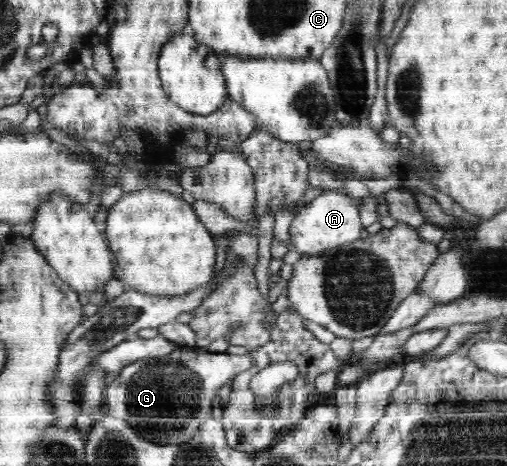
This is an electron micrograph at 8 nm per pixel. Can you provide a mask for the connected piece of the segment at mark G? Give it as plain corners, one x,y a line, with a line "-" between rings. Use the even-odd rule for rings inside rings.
183,347
173,350
169,355
163,357
150,357
146,359
140,359
138,361
138,365
129,368
121,368
121,371
117,373
114,377
111,377
109,381
106,383
106,387
104,388
104,398
106,399
106,404
108,404
108,410
110,410
110,416
114,416
114,418
118,418
118,416
124,416
124,420
129,422
129,426
132,426
134,433
140,432
140,438
146,438
148,441
153,442
154,444
184,444
184,442
180,442
180,440
186,440
186,436
184,434
196,434
200,428
200,424
210,416
212,412
212,404
214,404
214,396
216,396
216,392
220,392
220,388
222,386
226,386
228,382
232,382
235,376
238,376
240,372
244,372
248,370
250,366
254,364
252,361
252,357
250,355
234,355
227,352
224,353
211,353
208,350
204,350
200,347
-
138,424
148,424
148,426
154,426
152,430
154,432
150,432
150,430
142,430

